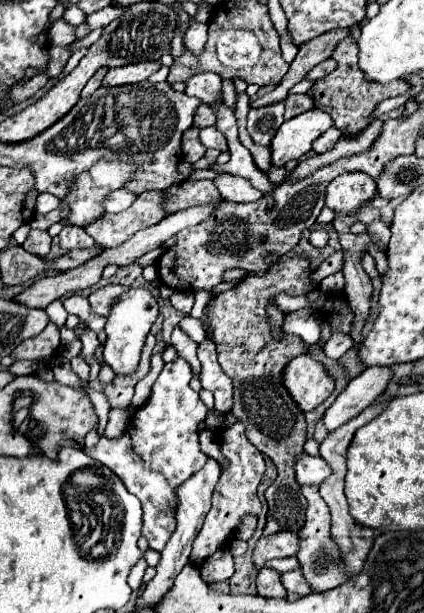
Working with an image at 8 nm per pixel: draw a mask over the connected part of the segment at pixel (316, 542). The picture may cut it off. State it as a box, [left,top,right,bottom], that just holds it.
[298,486,344,592]

